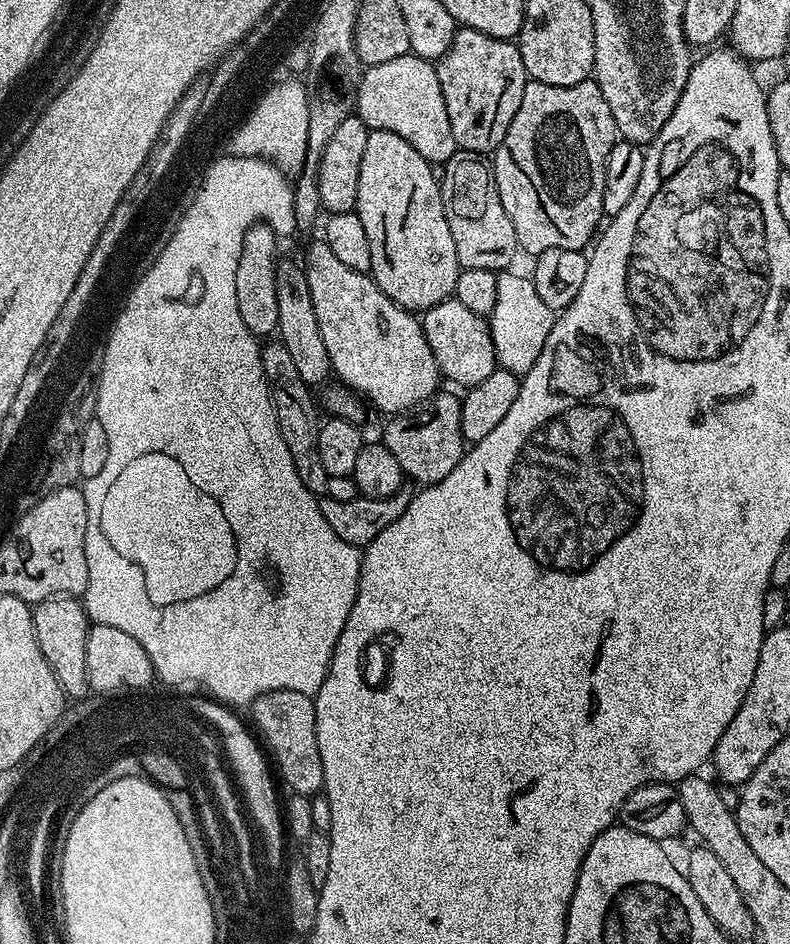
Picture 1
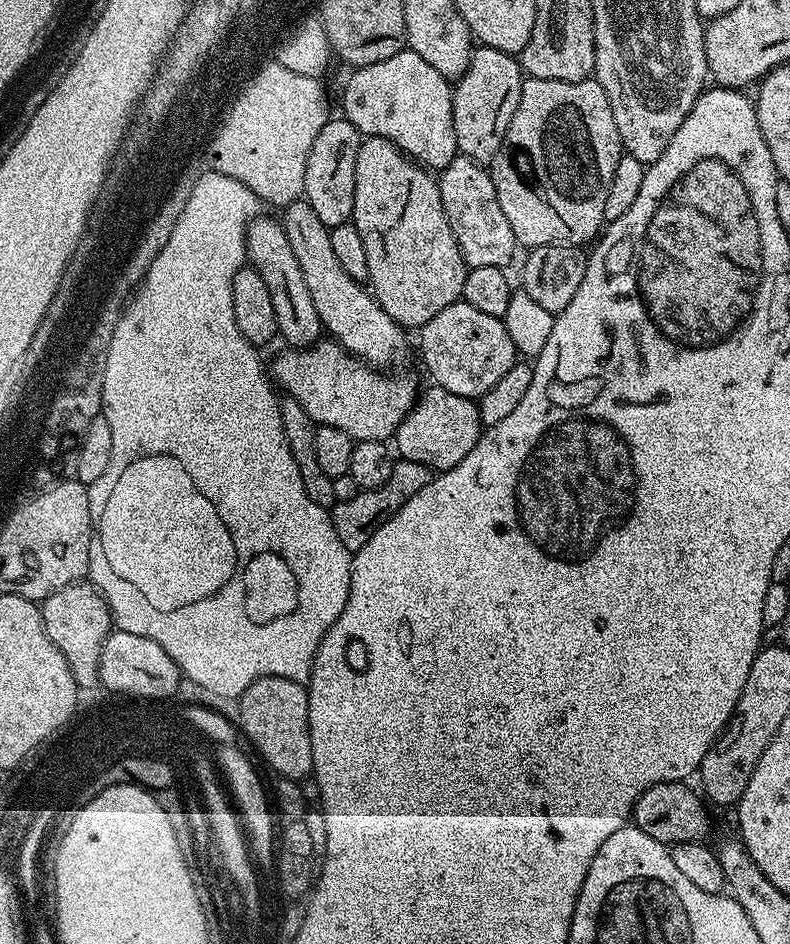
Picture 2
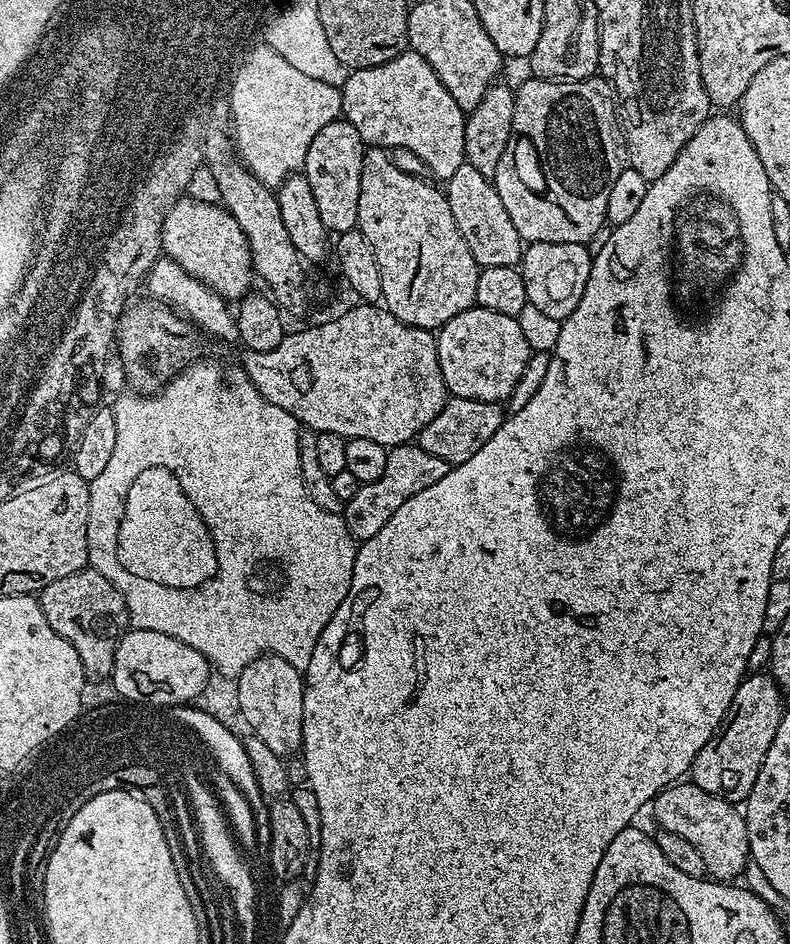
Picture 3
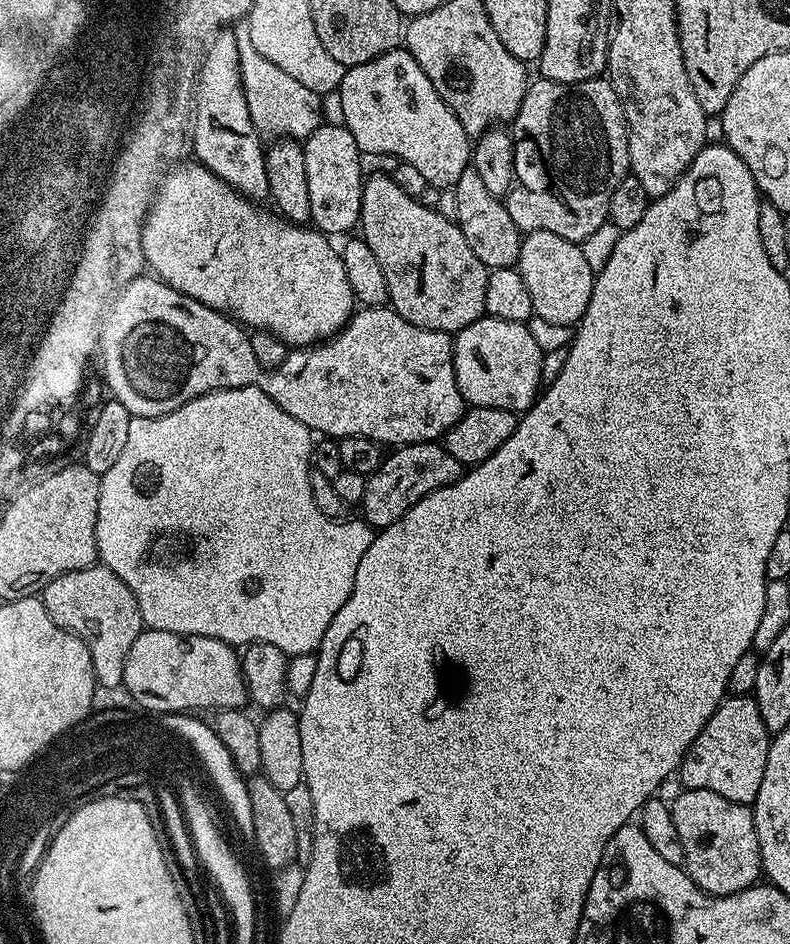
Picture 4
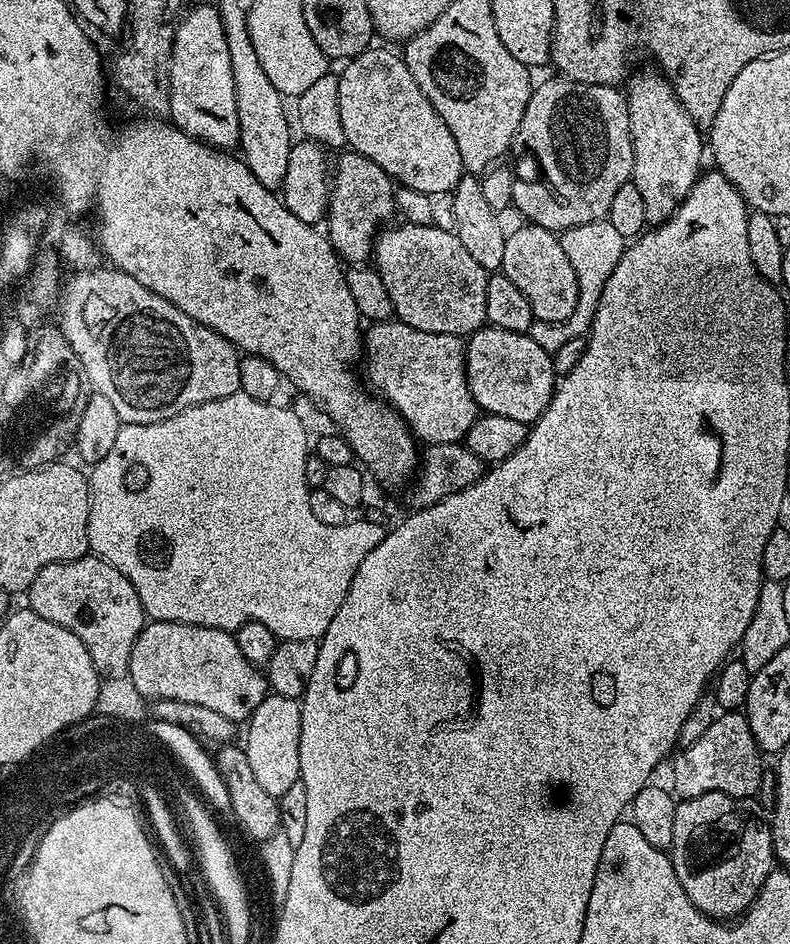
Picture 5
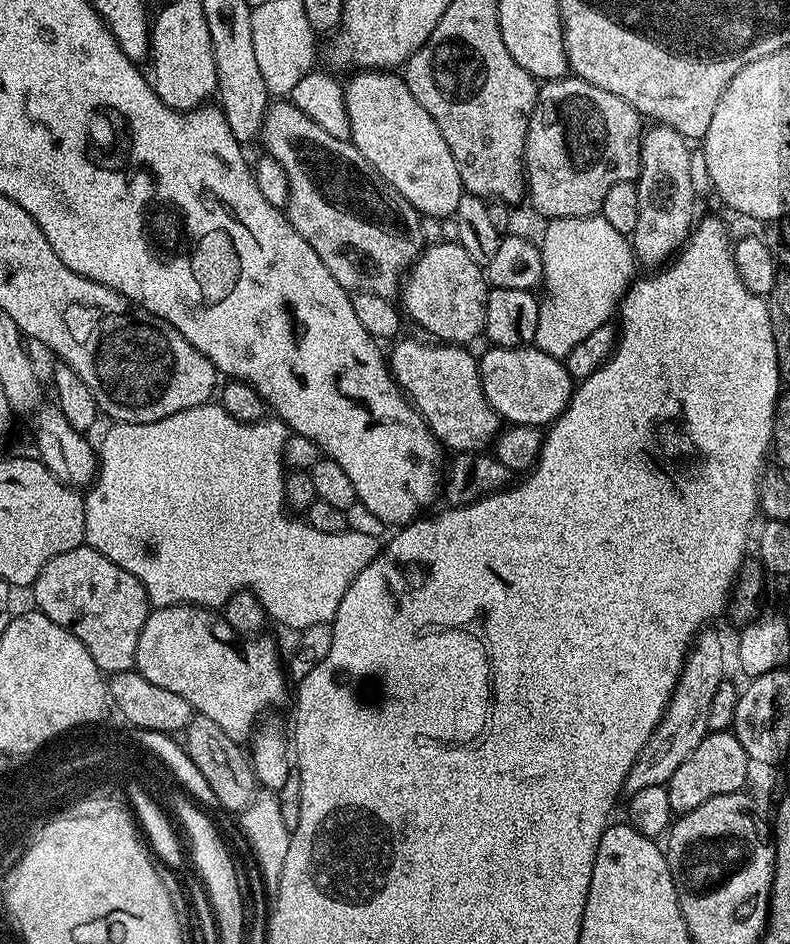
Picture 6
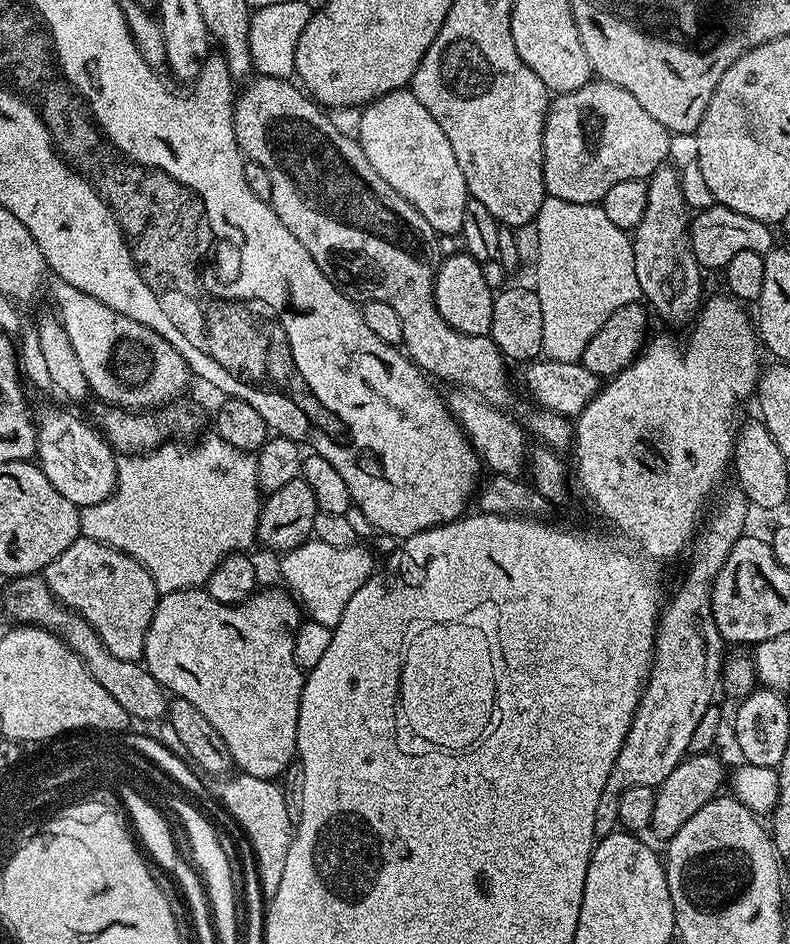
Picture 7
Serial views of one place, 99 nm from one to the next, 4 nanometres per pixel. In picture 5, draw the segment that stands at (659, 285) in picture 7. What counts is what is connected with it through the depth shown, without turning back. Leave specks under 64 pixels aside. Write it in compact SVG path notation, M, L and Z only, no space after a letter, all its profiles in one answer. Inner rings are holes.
M644 72L636 77L633 75L627 81L628 88L626 87L634 150L630 183L638 186L638 191L642 194L648 226L664 224L680 209L702 175L700 159L706 156L705 141L704 144L700 141L701 129L692 121L671 84L663 75L653 72Z

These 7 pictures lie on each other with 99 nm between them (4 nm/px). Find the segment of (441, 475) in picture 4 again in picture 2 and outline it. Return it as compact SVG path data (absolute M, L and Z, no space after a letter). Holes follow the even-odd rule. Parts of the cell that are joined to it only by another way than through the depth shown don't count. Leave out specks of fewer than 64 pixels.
M397 459L390 470L390 478L386 478L382 486L365 488L354 494L354 498L336 501L330 509L330 515L342 546L346 546L346 550L353 554L366 546L366 542L374 538L374 530L378 530L378 526L385 524L394 514L398 514L398 510L402 510L402 506L406 506L406 502L410 502L410 498L414 498L414 494L418 494L422 486L429 484L433 475L432 469L422 466L422 462Z

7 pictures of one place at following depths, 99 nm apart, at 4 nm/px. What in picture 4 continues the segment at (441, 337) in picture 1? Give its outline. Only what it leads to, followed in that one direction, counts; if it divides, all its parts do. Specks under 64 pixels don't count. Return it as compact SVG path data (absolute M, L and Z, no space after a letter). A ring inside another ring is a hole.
M487 314L470 322L470 326L455 333L452 342L452 365L458 390L462 394L465 405L473 408L510 410L517 414L527 412L542 391L540 371L544 355L545 352L538 346L538 342L534 342L534 334L530 334L527 323L506 322L502 318L494 318Z

